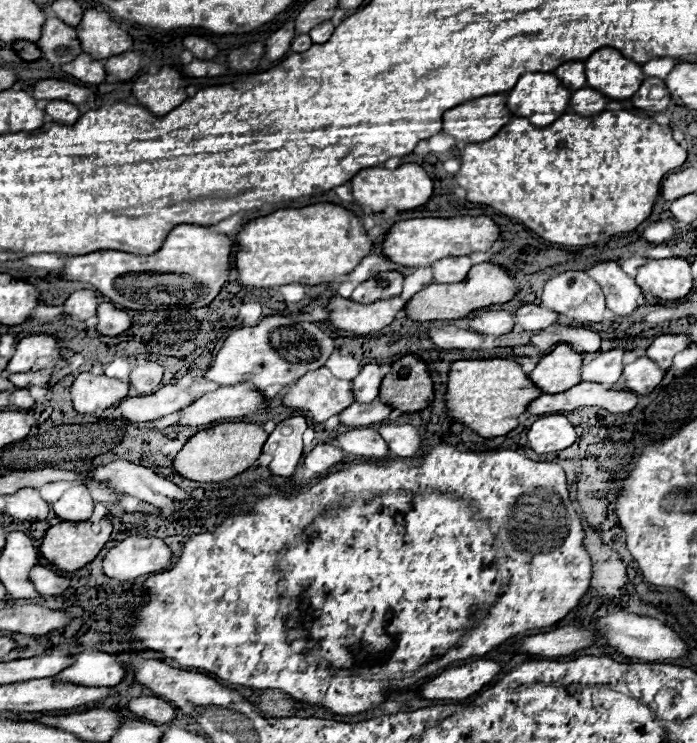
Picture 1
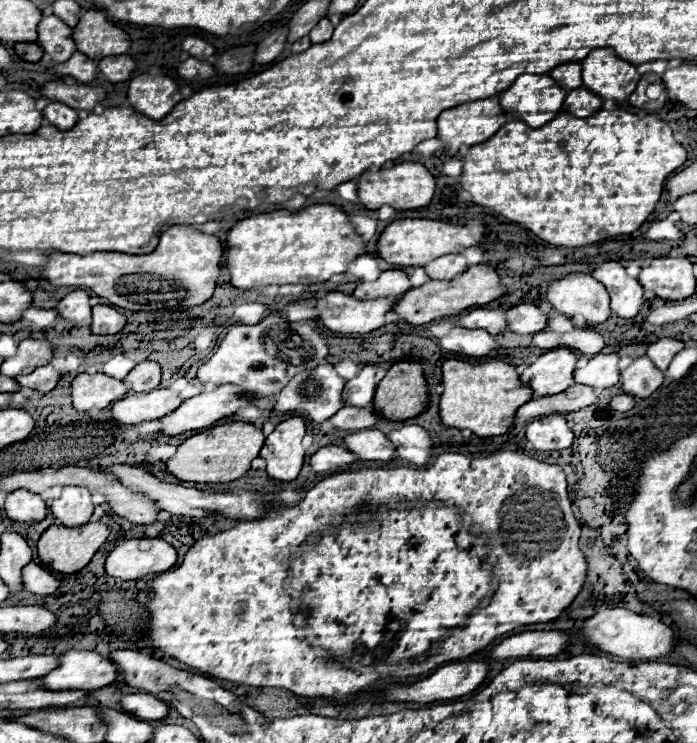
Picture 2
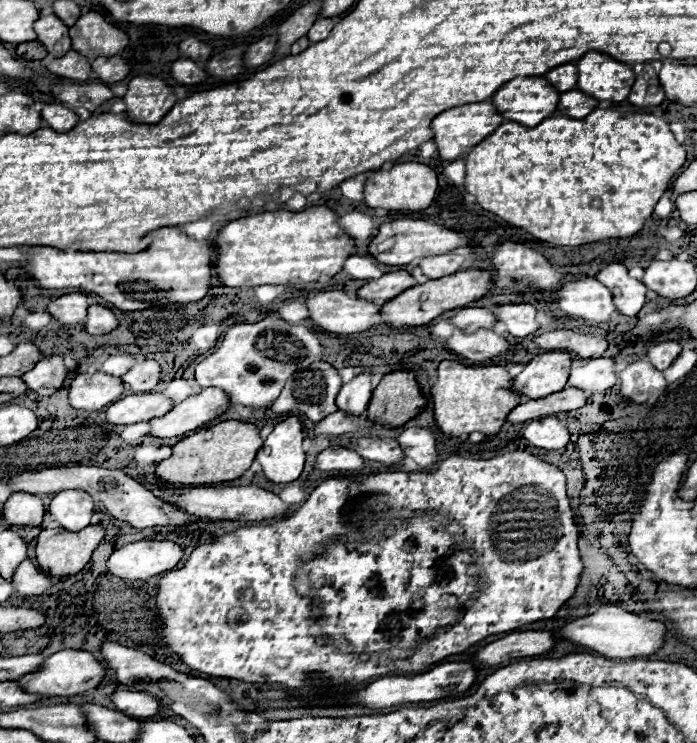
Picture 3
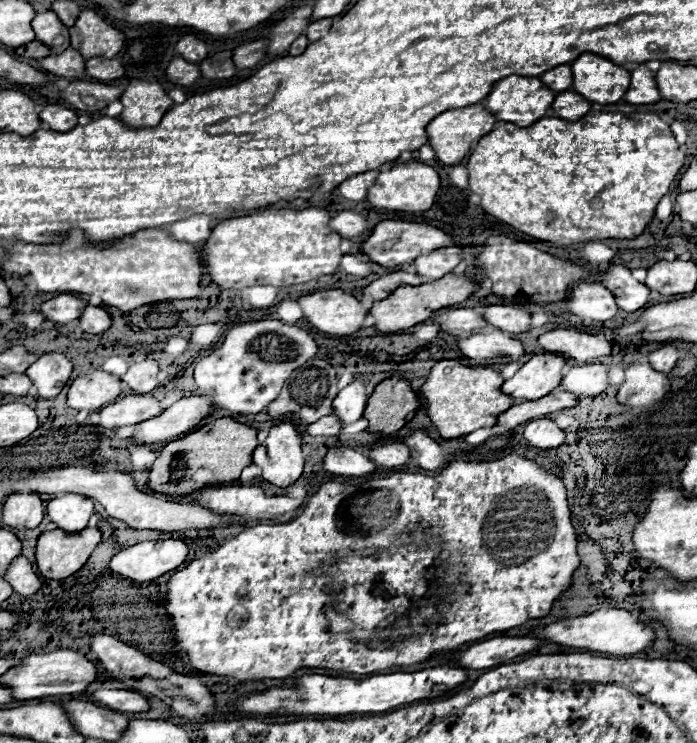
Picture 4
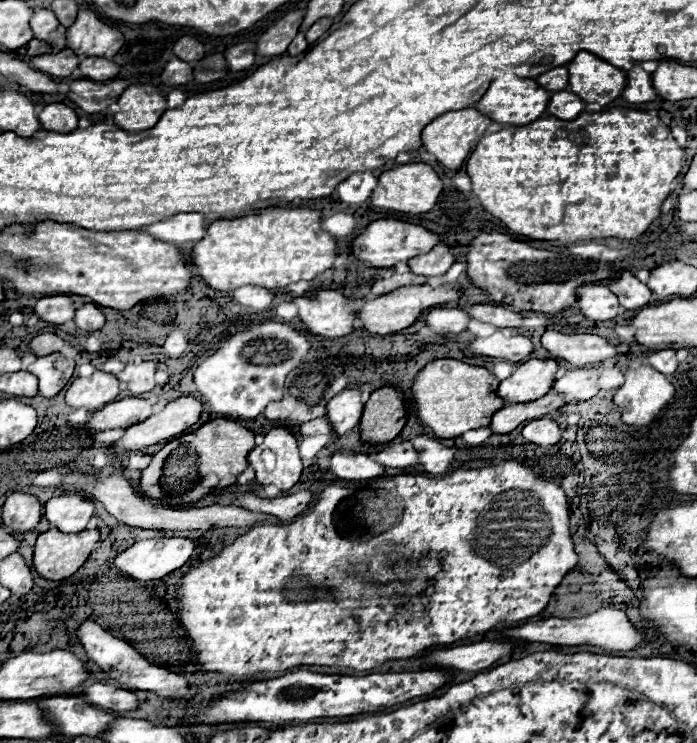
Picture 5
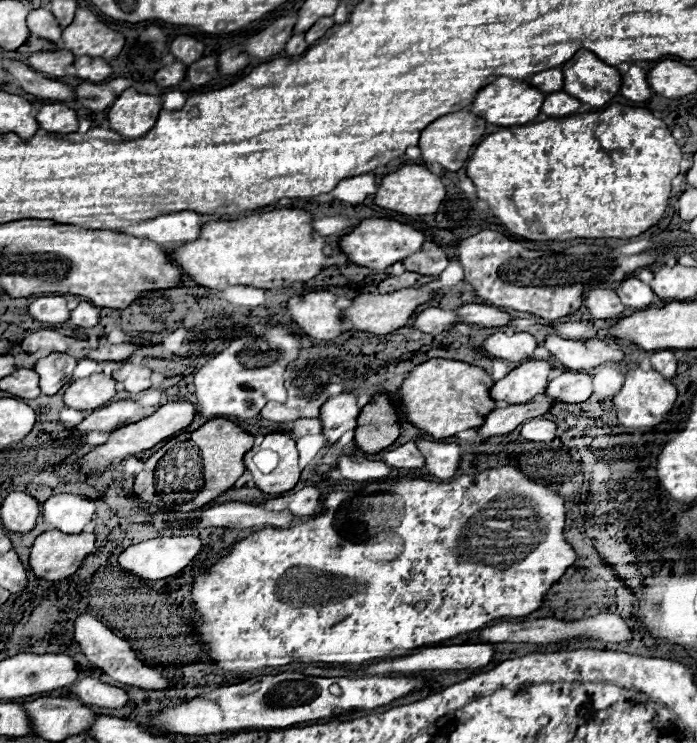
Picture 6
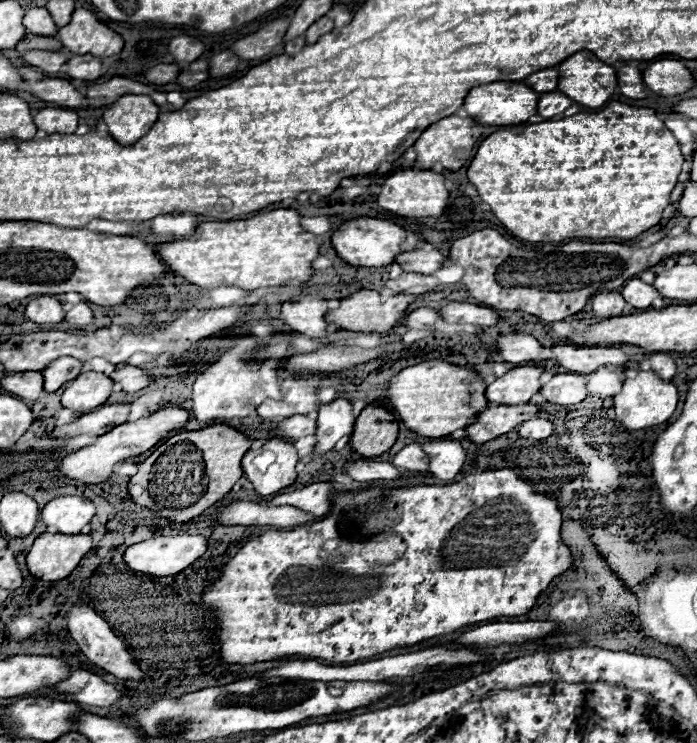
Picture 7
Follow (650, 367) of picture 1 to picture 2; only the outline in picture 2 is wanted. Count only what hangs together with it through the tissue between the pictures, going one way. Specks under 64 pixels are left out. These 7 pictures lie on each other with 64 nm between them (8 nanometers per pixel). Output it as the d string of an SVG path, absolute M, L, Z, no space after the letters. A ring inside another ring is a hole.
M648 356L636 358L626 370L620 372L620 378L622 390L634 398L648 398L664 382L664 374L648 360Z

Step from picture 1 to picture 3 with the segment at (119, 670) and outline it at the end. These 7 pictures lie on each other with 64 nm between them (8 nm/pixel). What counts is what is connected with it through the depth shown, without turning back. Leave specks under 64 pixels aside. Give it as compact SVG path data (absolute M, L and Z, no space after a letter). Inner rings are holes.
M60 650L56 654L50 654L40 670L24 674L18 684L22 686L22 690L26 690L26 694L42 694L42 696L74 696L74 694L82 694L86 690L96 688L102 678L106 674L106 668L102 666L102 662L98 662L98 658L86 650Z

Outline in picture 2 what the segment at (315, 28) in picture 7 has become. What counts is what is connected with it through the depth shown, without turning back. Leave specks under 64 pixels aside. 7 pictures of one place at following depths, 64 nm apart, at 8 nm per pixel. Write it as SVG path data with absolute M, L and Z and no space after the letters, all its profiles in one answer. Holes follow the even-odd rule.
M322 18L322 20L312 28L312 32L310 32L308 36L310 36L312 44L318 44L318 42L326 42L326 40L332 36L332 30L334 30L334 26L330 24L330 20L328 20L328 18Z

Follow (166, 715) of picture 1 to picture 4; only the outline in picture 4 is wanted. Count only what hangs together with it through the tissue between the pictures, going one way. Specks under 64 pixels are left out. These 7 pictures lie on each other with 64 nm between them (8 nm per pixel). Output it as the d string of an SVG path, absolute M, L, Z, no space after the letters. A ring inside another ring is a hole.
M100 688L92 692L92 698L110 710L118 712L146 712L148 710L148 700L140 696L138 692L130 690L110 690L110 688Z

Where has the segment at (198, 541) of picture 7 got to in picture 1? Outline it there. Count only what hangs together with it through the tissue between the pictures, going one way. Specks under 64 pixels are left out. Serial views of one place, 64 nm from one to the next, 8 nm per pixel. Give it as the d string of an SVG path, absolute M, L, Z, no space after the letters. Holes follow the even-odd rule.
M128 536L118 542L104 558L106 576L126 582L144 574L166 570L172 564L172 552L160 538Z

